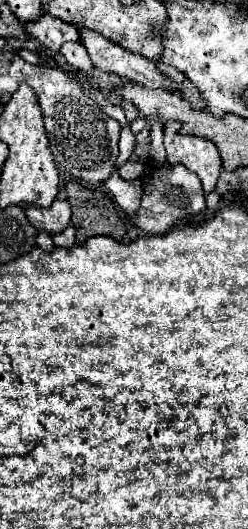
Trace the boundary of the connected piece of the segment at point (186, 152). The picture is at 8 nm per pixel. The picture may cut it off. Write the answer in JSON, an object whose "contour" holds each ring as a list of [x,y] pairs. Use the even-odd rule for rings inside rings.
{"contour":[[[169,121],[165,125],[165,149],[167,149],[167,163],[181,163],[189,171],[197,173],[205,195],[215,191],[219,173],[221,173],[221,157],[217,147],[201,137],[183,137],[177,135],[179,123]]]}

